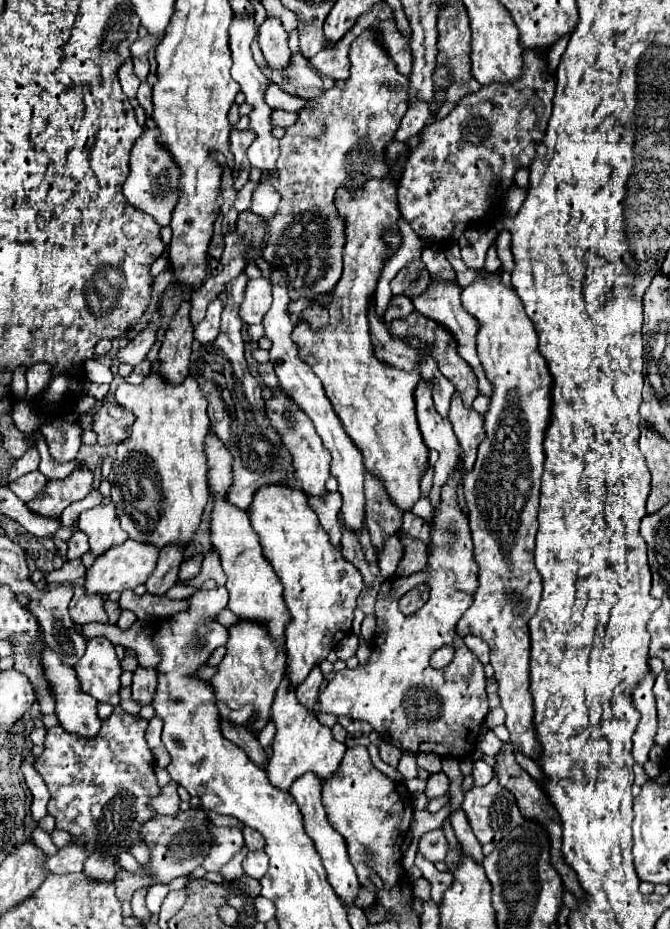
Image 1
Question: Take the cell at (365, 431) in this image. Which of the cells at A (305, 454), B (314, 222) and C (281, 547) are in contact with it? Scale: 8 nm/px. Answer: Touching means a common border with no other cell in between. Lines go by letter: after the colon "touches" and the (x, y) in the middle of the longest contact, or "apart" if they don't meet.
A: apart
B: touches (344, 225)
C: apart

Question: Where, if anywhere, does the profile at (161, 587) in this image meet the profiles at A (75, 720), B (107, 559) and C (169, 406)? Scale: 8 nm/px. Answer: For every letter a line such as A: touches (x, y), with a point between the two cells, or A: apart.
A: apart
B: touches (154, 568)
C: touches (173, 546)

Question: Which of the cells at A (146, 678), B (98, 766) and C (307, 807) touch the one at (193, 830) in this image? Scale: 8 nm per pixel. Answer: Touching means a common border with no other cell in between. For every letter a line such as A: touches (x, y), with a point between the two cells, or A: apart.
A: apart
B: touches (140, 827)
C: apart

